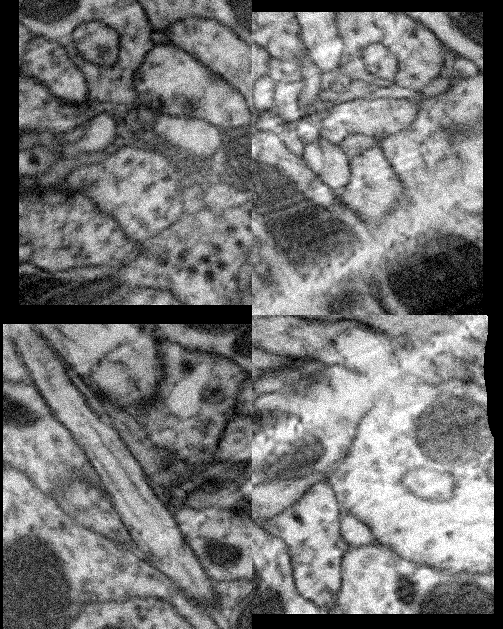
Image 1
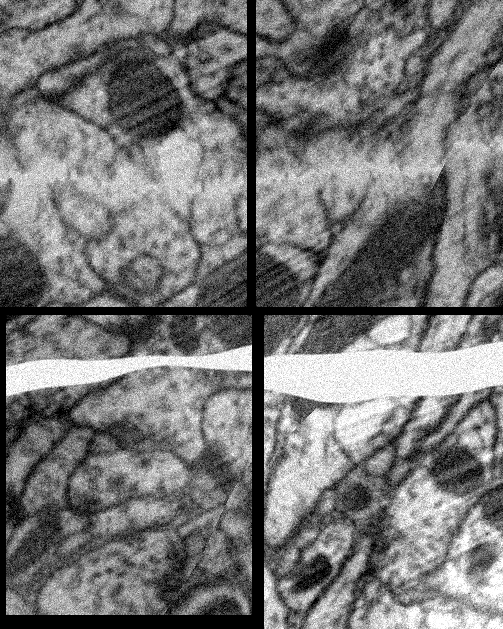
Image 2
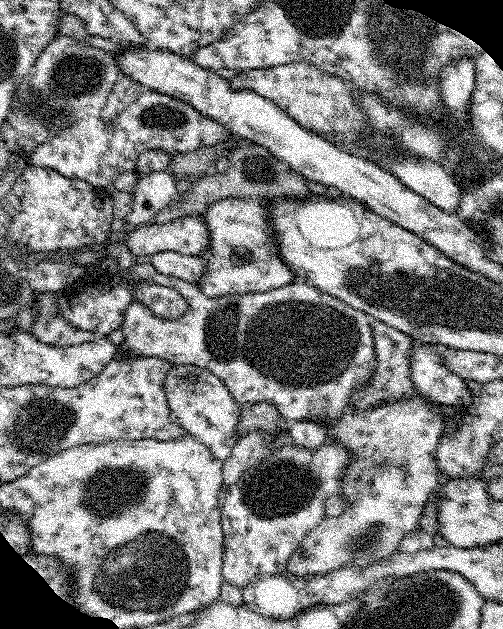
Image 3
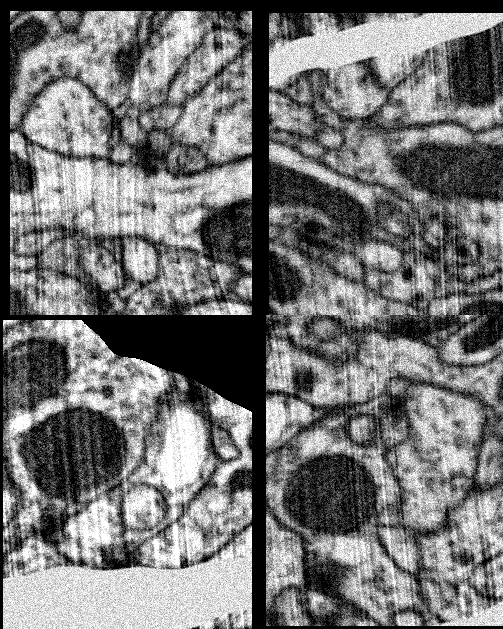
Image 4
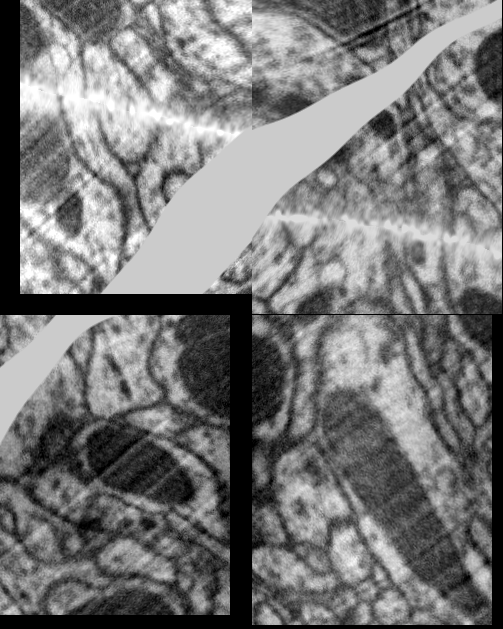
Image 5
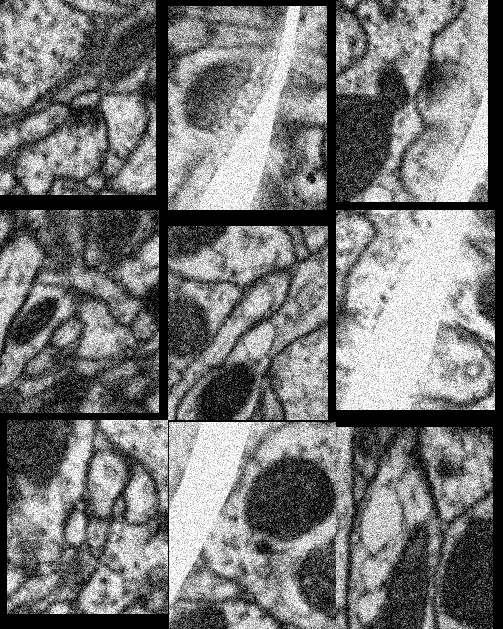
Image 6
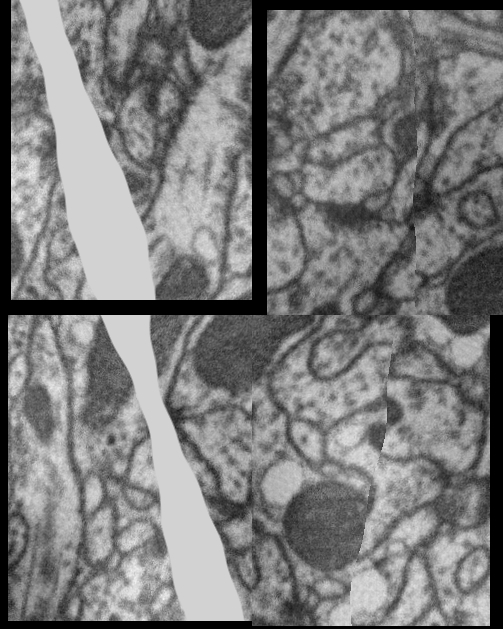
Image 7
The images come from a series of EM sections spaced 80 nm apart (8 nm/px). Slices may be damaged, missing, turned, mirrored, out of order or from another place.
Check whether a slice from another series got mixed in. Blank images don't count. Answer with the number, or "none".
none

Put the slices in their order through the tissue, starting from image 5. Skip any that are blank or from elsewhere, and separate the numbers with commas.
5, 1, 3, 6, 2, 7, 4

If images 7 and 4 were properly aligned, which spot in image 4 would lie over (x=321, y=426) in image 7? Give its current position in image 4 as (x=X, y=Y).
(x=425, y=551)

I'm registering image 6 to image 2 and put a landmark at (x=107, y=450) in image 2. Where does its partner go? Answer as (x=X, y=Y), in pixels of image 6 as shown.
(x=85, y=174)

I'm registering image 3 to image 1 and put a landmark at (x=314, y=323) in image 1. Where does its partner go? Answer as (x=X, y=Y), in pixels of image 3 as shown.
(x=313, y=603)

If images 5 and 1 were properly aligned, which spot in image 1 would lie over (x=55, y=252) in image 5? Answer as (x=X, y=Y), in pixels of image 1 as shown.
(x=413, y=551)

